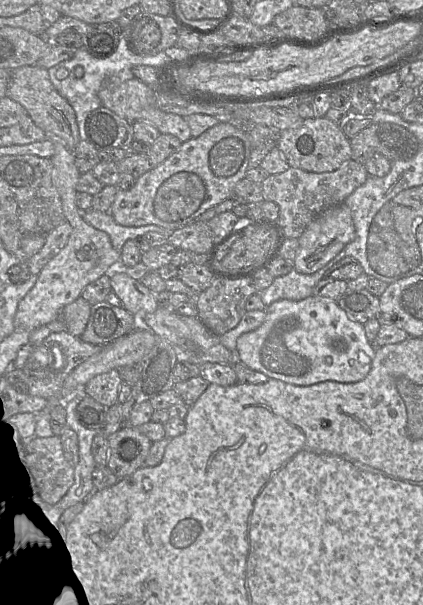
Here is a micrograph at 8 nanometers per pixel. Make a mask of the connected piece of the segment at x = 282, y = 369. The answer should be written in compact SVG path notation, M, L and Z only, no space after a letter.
M311 295L297 301L281 299L267 306L264 322L237 339L236 359L269 378L307 386L329 380L343 383L362 380L370 371L375 350L376 345L366 337L364 325L349 317L336 300Z

